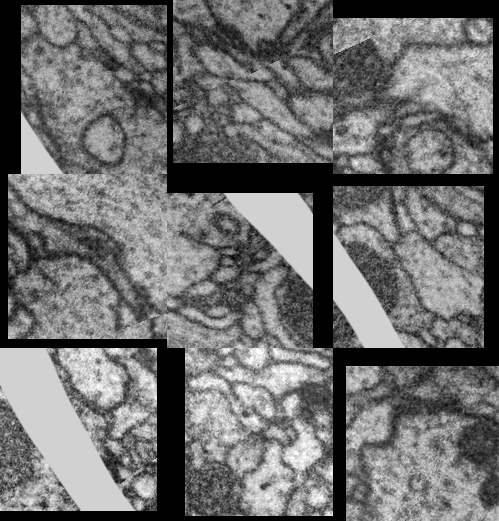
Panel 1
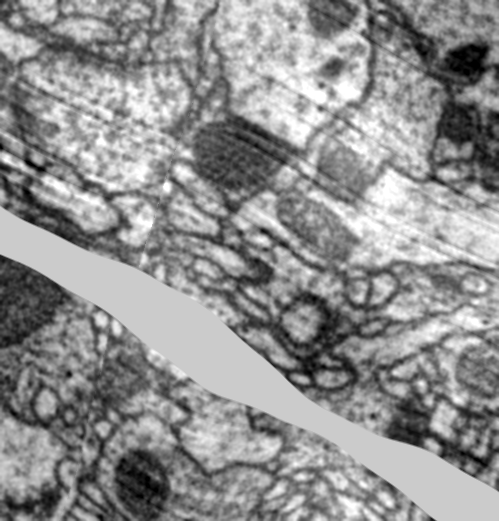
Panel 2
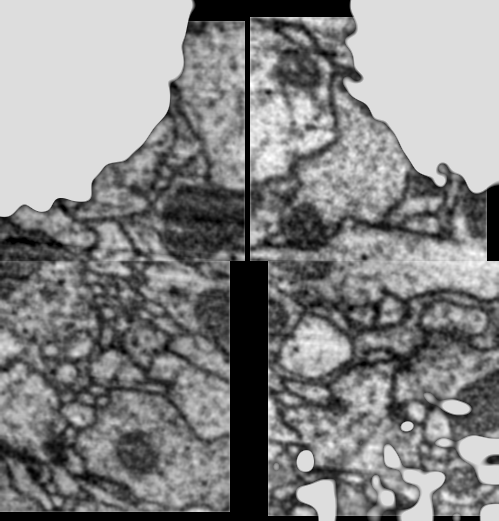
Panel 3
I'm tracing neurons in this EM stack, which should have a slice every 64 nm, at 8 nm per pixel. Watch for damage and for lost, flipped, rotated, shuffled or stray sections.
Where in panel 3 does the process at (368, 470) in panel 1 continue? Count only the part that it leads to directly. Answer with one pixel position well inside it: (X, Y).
(257, 103)

